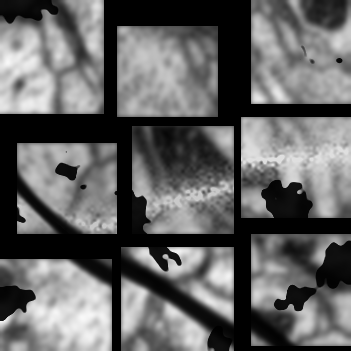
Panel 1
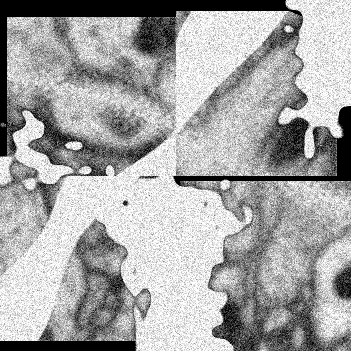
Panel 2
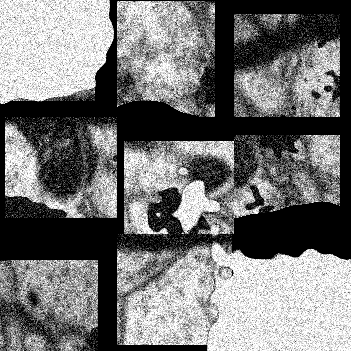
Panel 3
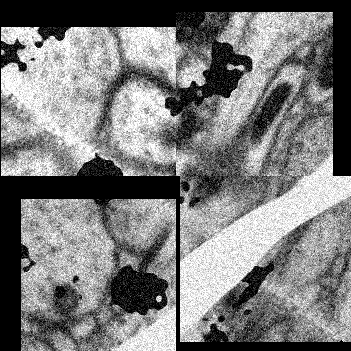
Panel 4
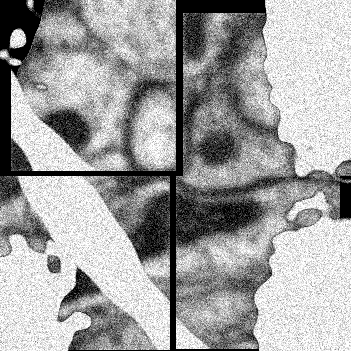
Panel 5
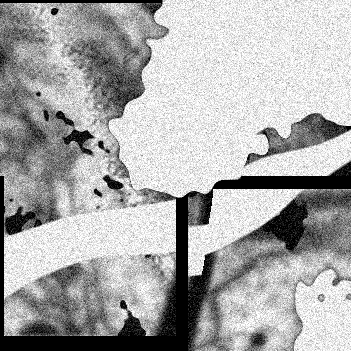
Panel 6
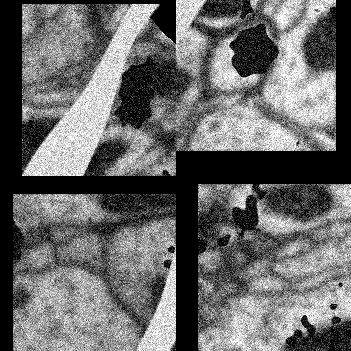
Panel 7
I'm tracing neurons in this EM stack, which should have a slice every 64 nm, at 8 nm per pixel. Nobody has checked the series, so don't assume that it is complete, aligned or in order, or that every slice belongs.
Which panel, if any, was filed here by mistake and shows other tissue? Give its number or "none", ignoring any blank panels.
none

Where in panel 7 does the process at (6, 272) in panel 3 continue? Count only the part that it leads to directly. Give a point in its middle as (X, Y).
(41, 256)

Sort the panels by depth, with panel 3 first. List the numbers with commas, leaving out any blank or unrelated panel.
3, 6, 1, 7, 5, 4, 2

